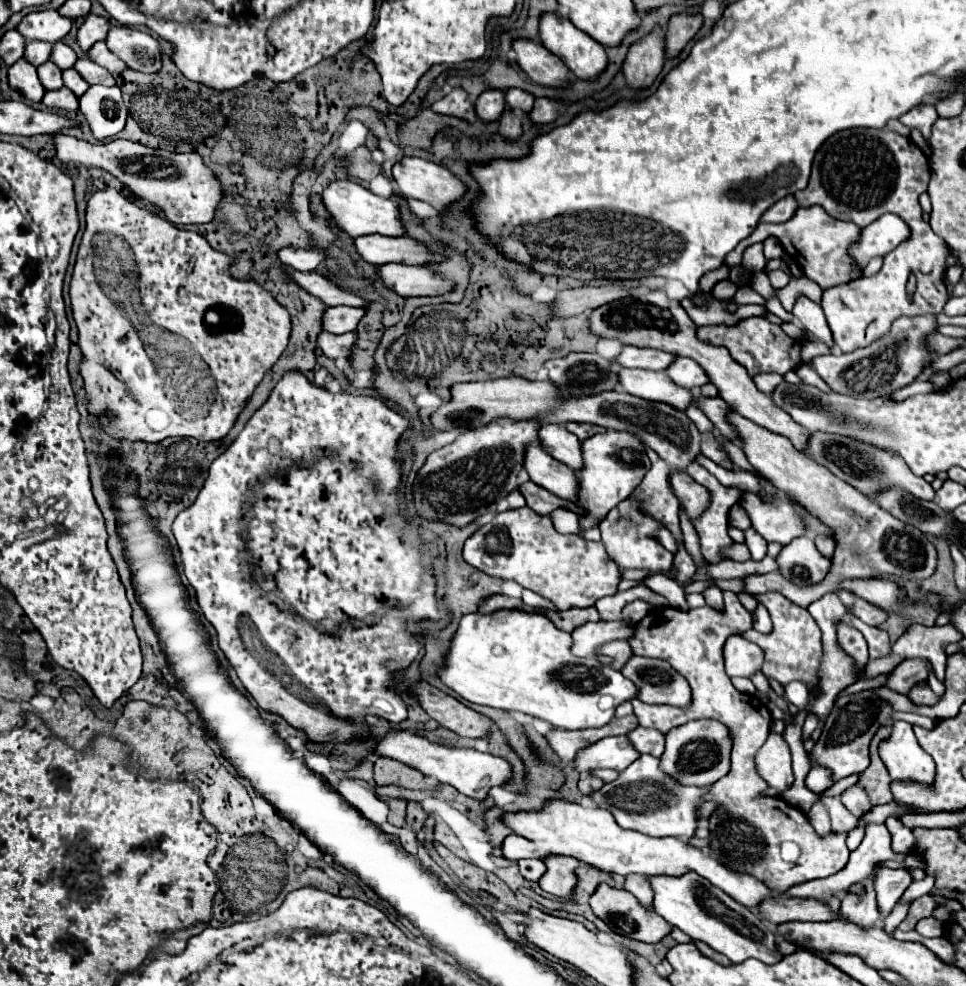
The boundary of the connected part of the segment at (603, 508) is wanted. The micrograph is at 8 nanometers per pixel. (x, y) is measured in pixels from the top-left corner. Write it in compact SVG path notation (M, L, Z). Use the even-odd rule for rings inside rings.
M606 430L602 434L594 434L592 438L582 442L584 468L578 472L580 478L580 502L578 506L586 508L588 514L580 516L580 524L584 530L598 526L600 520L622 500L626 500L632 490L642 482L644 474L650 470L650 460L646 456L644 442L632 432Z

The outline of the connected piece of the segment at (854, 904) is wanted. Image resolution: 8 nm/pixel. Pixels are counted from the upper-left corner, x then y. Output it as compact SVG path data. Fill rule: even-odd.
M874 876L862 880L864 894L846 894L842 898L842 916L844 920L858 922L860 926L872 926L880 916L876 904L876 890L874 890Z

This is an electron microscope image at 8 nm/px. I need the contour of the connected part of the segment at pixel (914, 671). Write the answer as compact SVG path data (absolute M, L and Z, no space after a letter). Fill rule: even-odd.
M906 658L892 670L892 676L888 678L886 686L900 694L906 694L910 686L914 686L920 678L928 678L928 674L930 674L930 664L926 658Z

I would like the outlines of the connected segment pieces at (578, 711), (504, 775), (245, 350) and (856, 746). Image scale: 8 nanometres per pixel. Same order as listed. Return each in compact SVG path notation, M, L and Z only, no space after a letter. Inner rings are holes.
M494 610L488 614L476 612L460 620L458 632L450 644L446 666L440 668L440 680L458 696L472 704L484 704L500 710L516 710L550 722L554 728L582 730L598 728L614 718L618 704L634 700L638 686L624 678L612 666L600 664L596 658L578 658L570 654L572 636L558 630L546 616L528 614L522 610Z
M392 730L384 740L378 742L376 748L378 756L388 756L394 760L400 760L416 770L420 770L426 776L434 776L442 784L454 786L458 792L476 798L476 800L486 800L490 788L494 786L504 786L512 780L512 766L498 756L478 752L478 750L466 750L466 748L450 748L444 744L434 744L426 740L424 736L418 736L414 732L402 732L402 730Z
M104 188L90 196L86 208L86 230L70 282L70 298L72 314L80 332L80 376L84 378L88 398L86 408L90 414L98 416L100 426L108 436L120 442L140 440L154 444L170 436L214 442L222 440L222 436L230 432L262 376L286 350L292 330L288 310L254 280L234 278L230 274L230 266L234 266L234 258L216 252L206 238L196 232L176 228L168 220L140 206L136 200L122 196L118 190ZM118 242L128 242L128 248L118 250ZM104 244L114 246L110 252L104 252ZM132 260L136 260L138 268L136 292L140 304L116 304L118 286L128 284L128 270L134 270L134 264L130 264ZM98 282L104 288L110 286L106 294L114 296L116 302L106 298ZM214 306L220 314L220 324L208 326L204 322L204 314Z
M870 690L840 696L834 704L834 710L830 712L830 716L824 724L822 738L814 744L810 760L830 768L834 774L834 780L864 772L870 764L870 754L868 754L870 740L874 738L874 734L878 732L880 726L892 724L892 712L894 712L894 708Z

